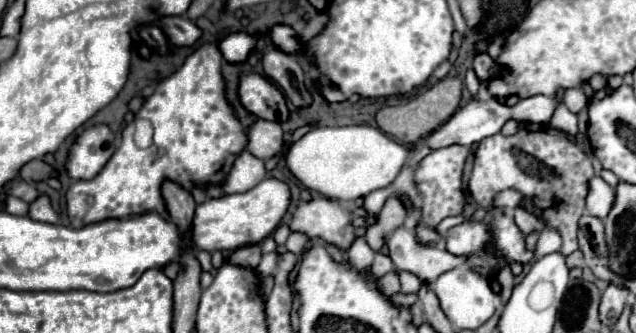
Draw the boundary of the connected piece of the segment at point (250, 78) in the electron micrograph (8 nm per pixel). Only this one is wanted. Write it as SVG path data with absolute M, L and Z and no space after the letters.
M243 72L239 76L239 100L251 114L263 120L289 120L289 108L285 106L283 92L261 74Z

